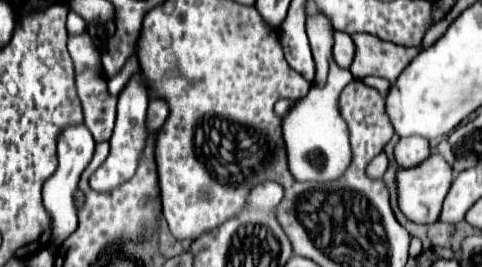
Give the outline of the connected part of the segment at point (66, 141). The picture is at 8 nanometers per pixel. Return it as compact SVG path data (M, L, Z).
M84 123L68 125L60 133L60 137L58 137L58 163L60 165L58 165L58 171L44 183L44 189L42 189L44 205L46 205L46 209L48 209L48 213L52 215L52 221L54 221L54 231L52 231L52 243L54 245L62 245L62 241L78 225L78 215L76 215L76 209L74 209L74 203L72 203L72 193L78 187L80 173L86 169L92 155L94 155L94 139L92 139L92 133L88 133Z

